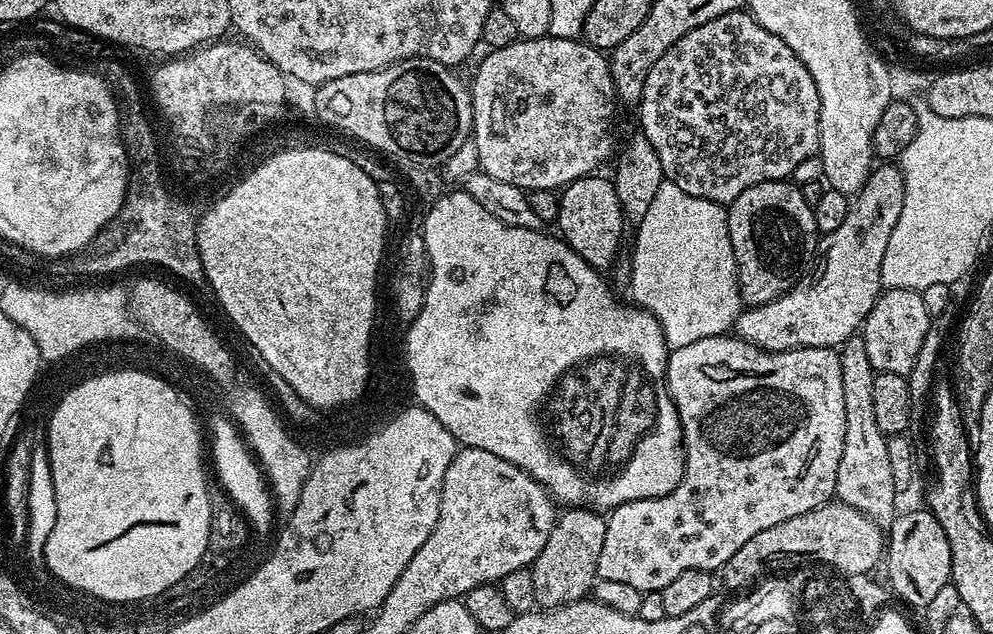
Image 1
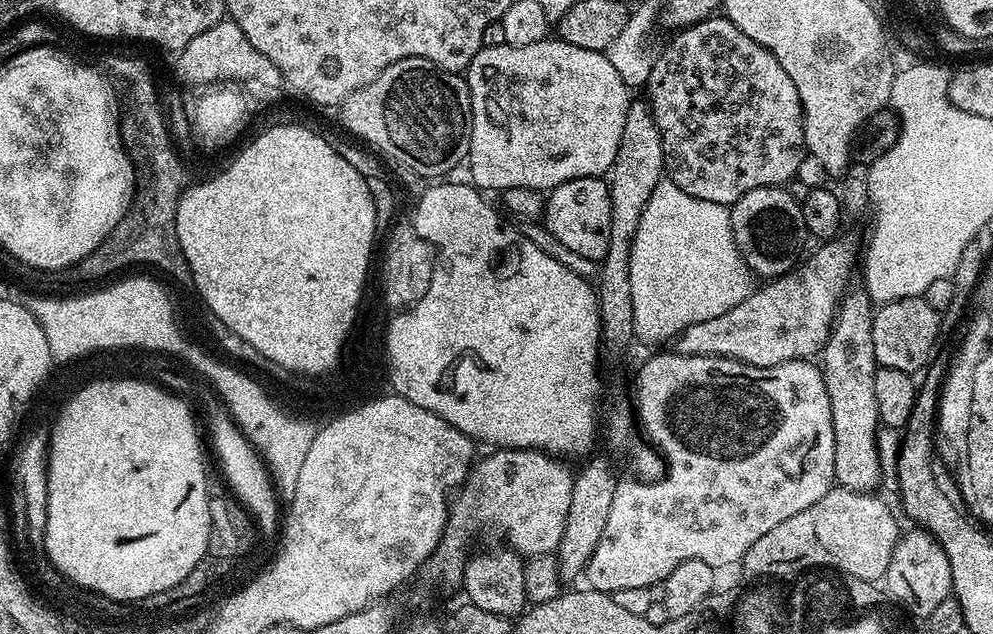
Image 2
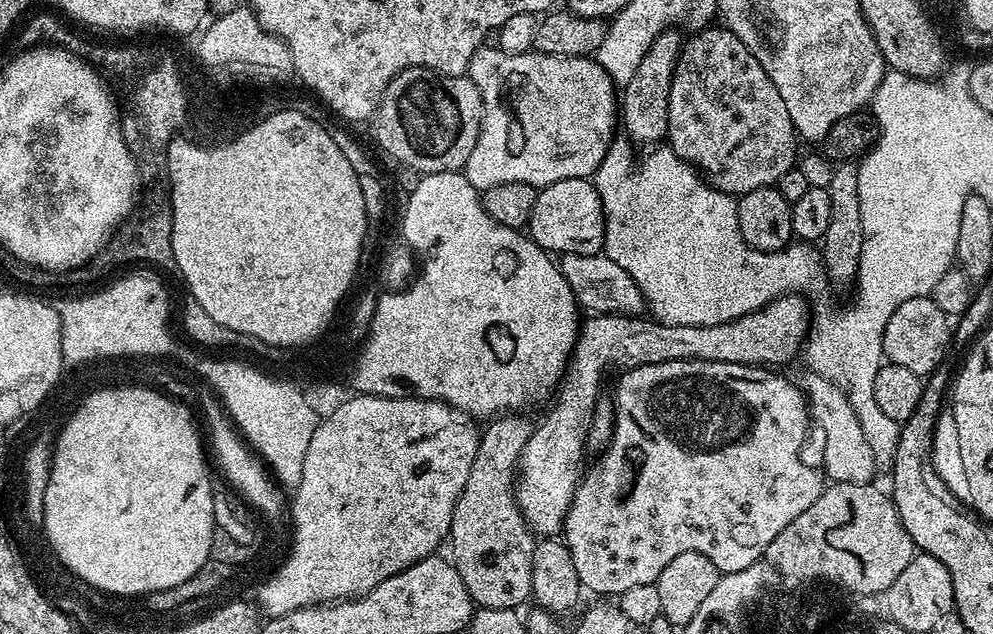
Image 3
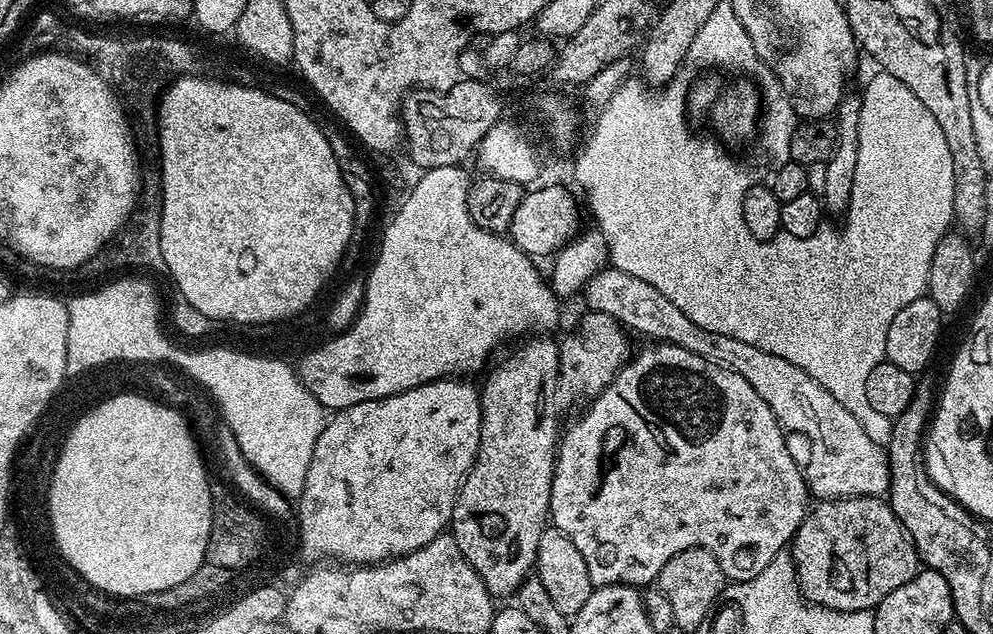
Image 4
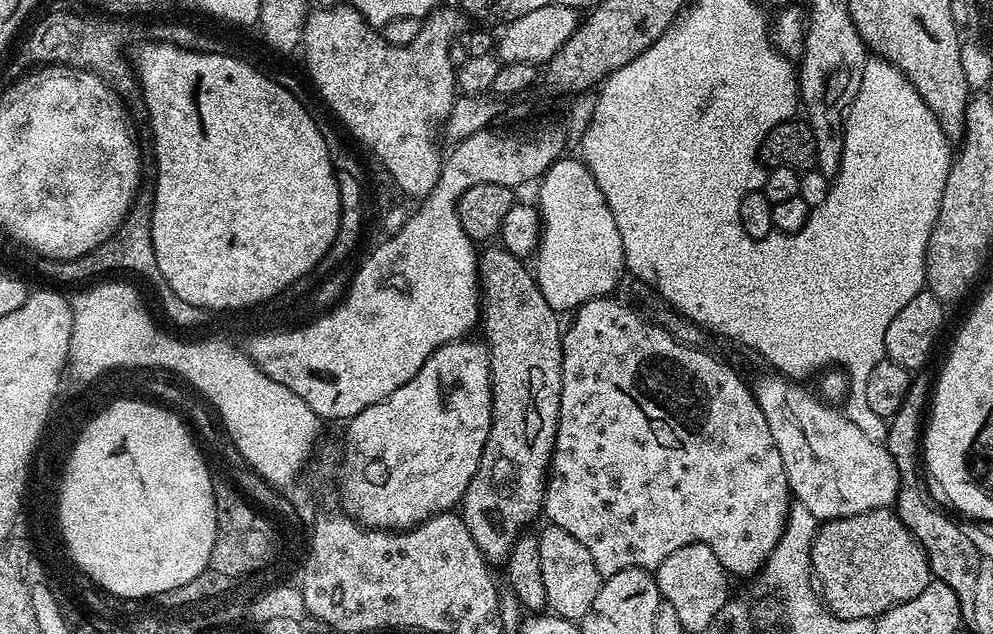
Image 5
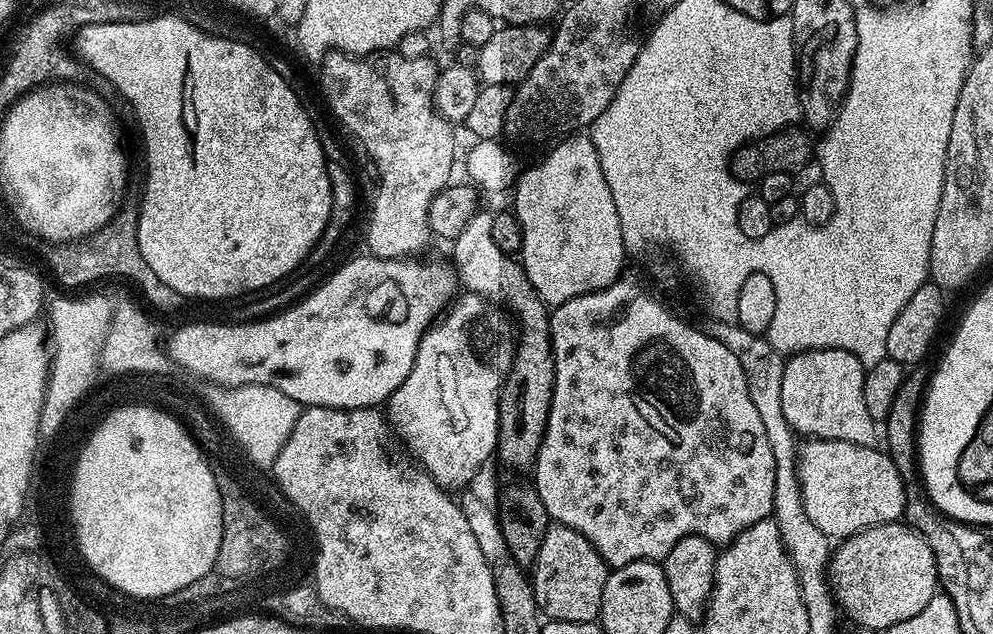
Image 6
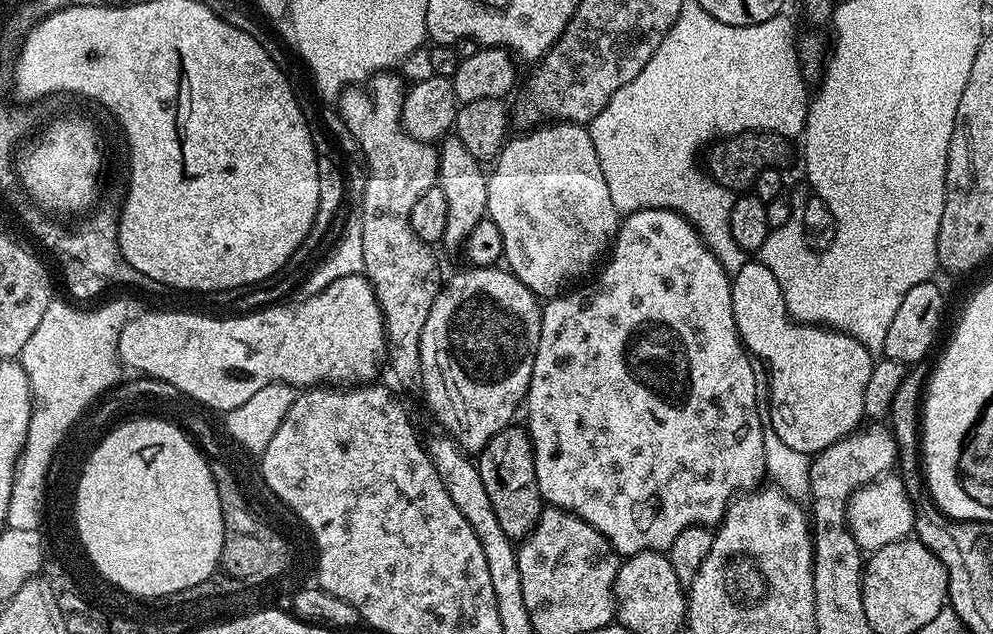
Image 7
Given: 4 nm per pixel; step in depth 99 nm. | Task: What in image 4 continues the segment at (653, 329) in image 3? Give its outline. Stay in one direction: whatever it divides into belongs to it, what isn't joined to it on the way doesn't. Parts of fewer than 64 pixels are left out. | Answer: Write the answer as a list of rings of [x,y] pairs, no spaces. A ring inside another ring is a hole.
[[[591,310],[585,313],[585,316],[577,322],[576,329],[565,340],[559,341],[560,373],[556,383],[556,402],[560,406],[595,398],[601,390],[610,386],[612,379],[628,363],[634,352],[634,348],[628,345],[629,333],[624,325],[610,318],[610,314]]]

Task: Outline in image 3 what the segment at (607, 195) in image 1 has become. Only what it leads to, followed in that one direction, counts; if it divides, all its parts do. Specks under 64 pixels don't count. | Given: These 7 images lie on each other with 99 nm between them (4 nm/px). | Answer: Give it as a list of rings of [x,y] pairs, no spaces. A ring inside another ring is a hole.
[[[582,177],[563,178],[536,193],[526,229],[530,239],[549,254],[594,254],[604,251],[604,211],[595,183]]]

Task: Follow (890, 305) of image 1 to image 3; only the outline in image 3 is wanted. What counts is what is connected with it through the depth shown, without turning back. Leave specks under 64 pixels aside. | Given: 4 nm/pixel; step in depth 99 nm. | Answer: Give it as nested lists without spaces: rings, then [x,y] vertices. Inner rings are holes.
[[[931,295],[910,298],[910,302],[902,302],[894,314],[890,314],[890,322],[886,322],[886,330],[882,334],[884,360],[894,366],[903,366],[906,370],[914,370],[921,378],[945,363],[944,355],[950,345],[950,317],[938,310]]]

